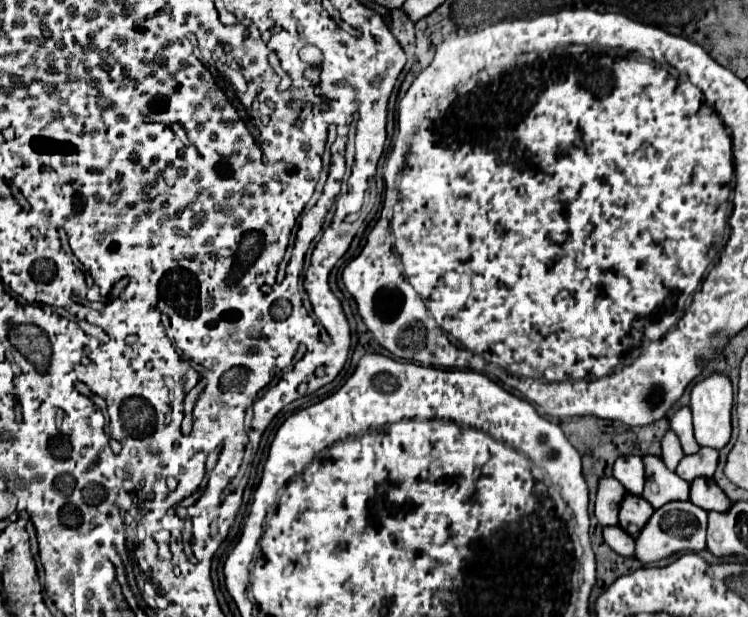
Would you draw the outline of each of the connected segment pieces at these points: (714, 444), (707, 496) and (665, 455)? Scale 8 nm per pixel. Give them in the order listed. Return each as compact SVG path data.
M710 375L702 379L700 383L694 385L690 393L690 409L694 417L694 437L700 447L712 447L712 449L722 449L728 445L730 435L732 435L732 425L730 425L730 411L732 411L732 383L726 375Z
M698 479L690 485L690 501L704 511L726 513L732 501L722 493L722 489L710 479Z
M668 431L662 439L662 461L666 463L668 469L676 471L678 467L678 461L684 457L682 453L682 447L680 447L680 441L678 437L674 435L674 431Z

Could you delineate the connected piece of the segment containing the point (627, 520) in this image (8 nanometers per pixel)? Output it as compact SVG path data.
M628 493L620 507L620 527L636 539L642 531L642 525L646 525L650 519L650 513L654 513L654 507L646 499Z

